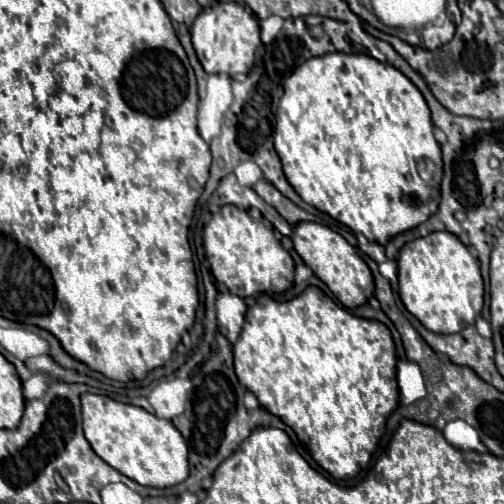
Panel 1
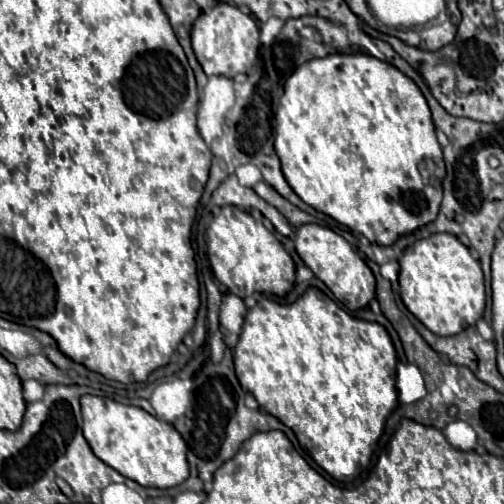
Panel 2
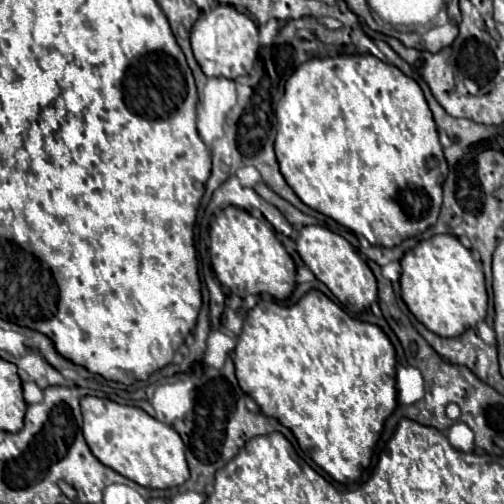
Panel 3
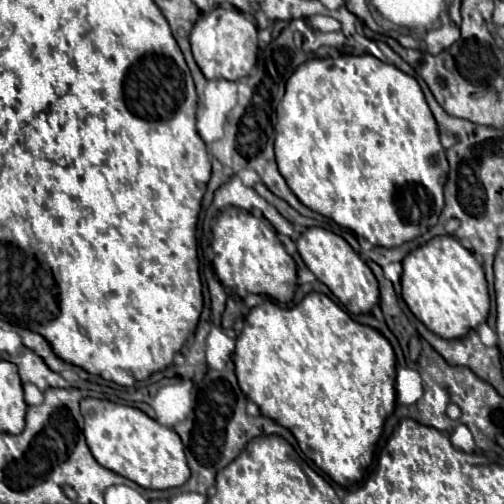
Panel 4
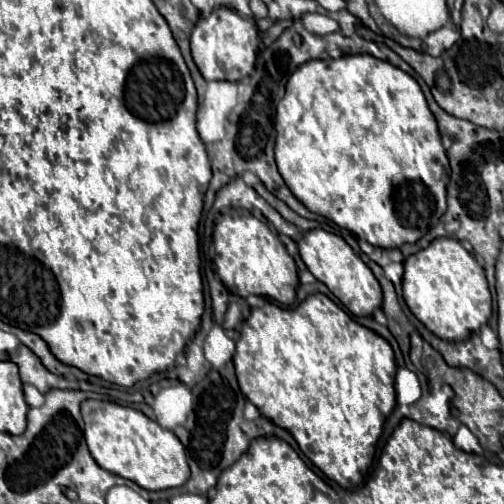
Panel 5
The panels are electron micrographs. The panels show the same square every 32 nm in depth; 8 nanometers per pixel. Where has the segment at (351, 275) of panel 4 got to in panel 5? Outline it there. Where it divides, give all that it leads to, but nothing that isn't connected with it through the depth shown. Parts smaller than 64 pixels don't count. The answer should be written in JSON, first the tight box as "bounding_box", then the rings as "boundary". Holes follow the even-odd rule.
{"bounding_box":[298,228,382,316],"boundary":[[[314,228],[302,234],[302,238],[298,240],[298,250],[304,264],[316,276],[316,280],[324,282],[328,290],[346,306],[350,314],[370,316],[380,306],[382,292],[378,280],[374,278],[372,270],[360,260],[360,256],[346,244],[344,238],[326,232],[322,228]]]}

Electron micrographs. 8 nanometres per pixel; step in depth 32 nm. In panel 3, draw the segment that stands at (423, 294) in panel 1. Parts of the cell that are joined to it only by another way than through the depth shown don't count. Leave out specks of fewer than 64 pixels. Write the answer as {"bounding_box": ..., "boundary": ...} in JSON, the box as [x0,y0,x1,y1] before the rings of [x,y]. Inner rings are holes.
{"bounding_box":[402,234,488,336],"boundary":[[[436,234],[428,240],[420,240],[408,250],[402,260],[402,300],[408,310],[438,336],[460,336],[464,330],[476,326],[486,316],[488,294],[480,262],[476,262],[468,248],[460,244],[454,234]]]}

